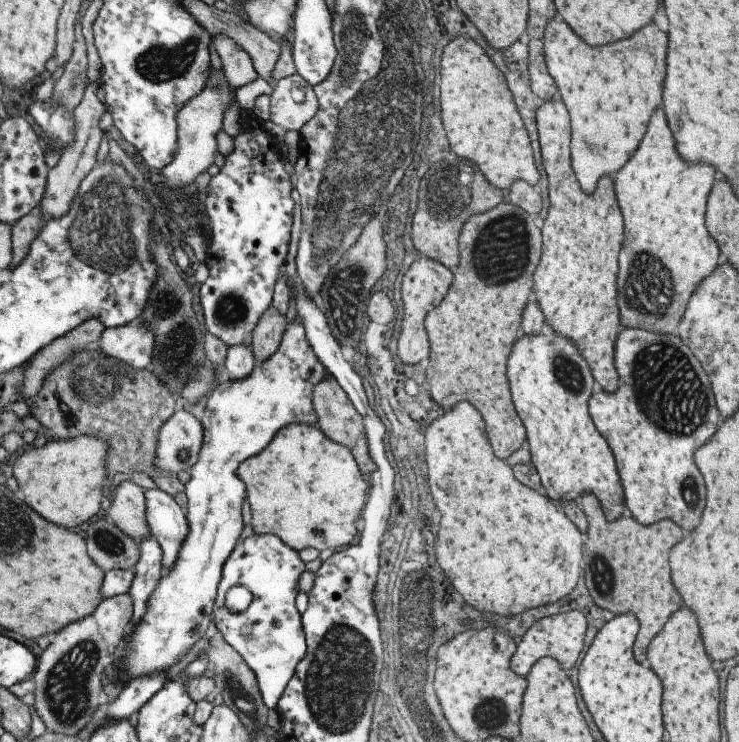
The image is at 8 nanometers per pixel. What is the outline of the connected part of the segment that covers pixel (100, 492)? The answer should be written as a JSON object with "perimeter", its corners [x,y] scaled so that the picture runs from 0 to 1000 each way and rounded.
{"perimeter":[[[101,588],[93,593],[62,594],[53,604],[26,612],[16,628],[24,667],[58,701],[99,712],[120,702],[137,685],[137,671],[145,664],[145,598],[129,588]]]}

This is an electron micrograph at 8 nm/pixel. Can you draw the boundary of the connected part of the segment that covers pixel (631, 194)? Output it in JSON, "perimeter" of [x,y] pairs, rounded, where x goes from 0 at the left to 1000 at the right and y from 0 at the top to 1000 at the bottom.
{"perimeter":[[[889,146],[857,213],[829,240],[832,267],[843,288],[843,329],[835,348],[835,412],[843,442],[908,447],[940,383],[977,350],[951,302],[965,235],[962,224],[935,221],[916,210],[908,175]]]}

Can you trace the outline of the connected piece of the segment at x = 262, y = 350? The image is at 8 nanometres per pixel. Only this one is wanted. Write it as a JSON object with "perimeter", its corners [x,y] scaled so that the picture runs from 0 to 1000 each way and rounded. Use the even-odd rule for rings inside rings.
{"perimeter":[[[369,412],[353,423],[342,441],[338,461],[345,489],[361,485],[375,472],[387,437],[386,423],[378,423]]]}

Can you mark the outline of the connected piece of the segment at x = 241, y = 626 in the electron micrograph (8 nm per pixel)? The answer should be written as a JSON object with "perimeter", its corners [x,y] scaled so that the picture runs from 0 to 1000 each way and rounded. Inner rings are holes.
{"perimeter":[[[364,718],[321,728],[302,759],[288,813],[287,838],[292,849],[345,908],[356,949],[361,954],[373,954],[388,918],[414,877],[407,830],[398,813],[403,779],[413,765],[402,745]],[[321,788],[337,795],[340,811],[329,825],[310,825],[303,814],[304,801]]]}

